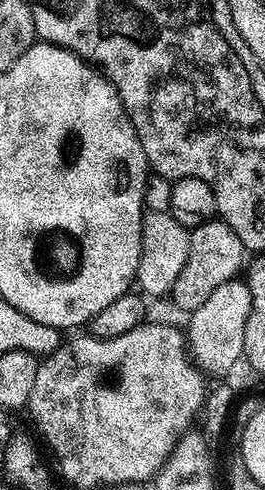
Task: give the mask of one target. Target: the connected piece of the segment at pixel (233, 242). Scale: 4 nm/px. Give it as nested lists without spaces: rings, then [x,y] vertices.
[[[215,220],[193,227],[190,230],[190,255],[180,276],[176,276],[172,291],[175,304],[185,312],[200,308],[200,304],[204,304],[204,300],[208,300],[208,296],[220,288],[220,284],[231,281],[237,275],[234,273],[242,266],[242,254],[244,247],[240,236],[232,232],[227,222]]]

